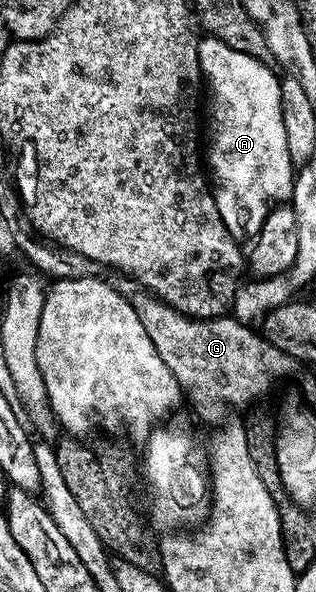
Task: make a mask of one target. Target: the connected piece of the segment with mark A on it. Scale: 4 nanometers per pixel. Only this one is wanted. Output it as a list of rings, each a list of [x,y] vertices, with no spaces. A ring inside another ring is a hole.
[[[207,36],[200,41],[199,44],[199,68],[202,74],[202,77],[205,79],[205,86],[207,89],[207,86],[209,89],[211,89],[211,147],[206,147],[205,154],[207,157],[207,154],[209,157],[211,157],[211,170],[210,173],[213,175],[215,173],[215,178],[217,181],[219,181],[219,187],[216,185],[214,187],[213,193],[215,195],[215,203],[217,204],[217,212],[221,212],[221,220],[225,224],[225,228],[228,230],[229,233],[231,233],[236,240],[244,240],[243,238],[247,238],[246,240],[254,239],[255,233],[261,228],[261,224],[265,224],[265,220],[269,216],[269,212],[273,209],[273,207],[276,204],[282,203],[284,200],[290,199],[291,197],[291,188],[293,185],[293,167],[291,165],[291,161],[289,160],[289,147],[285,145],[285,122],[281,120],[281,106],[280,106],[280,79],[278,77],[275,78],[275,74],[273,71],[271,71],[272,67],[268,65],[268,63],[260,62],[258,58],[254,58],[252,54],[246,54],[245,52],[241,52],[240,50],[234,50],[232,46],[229,44],[225,44],[222,42],[220,38],[216,38],[214,36]]]

